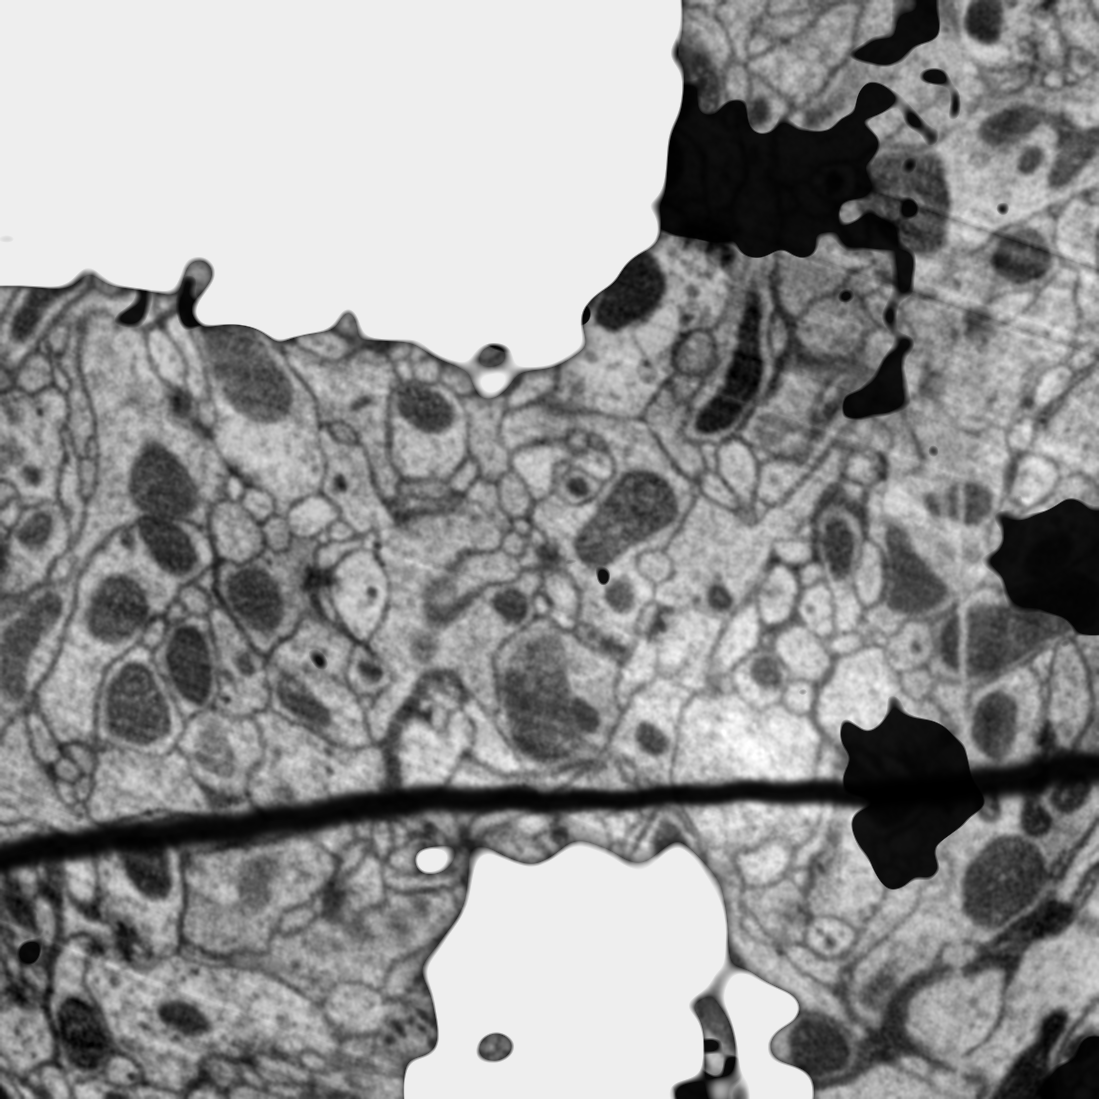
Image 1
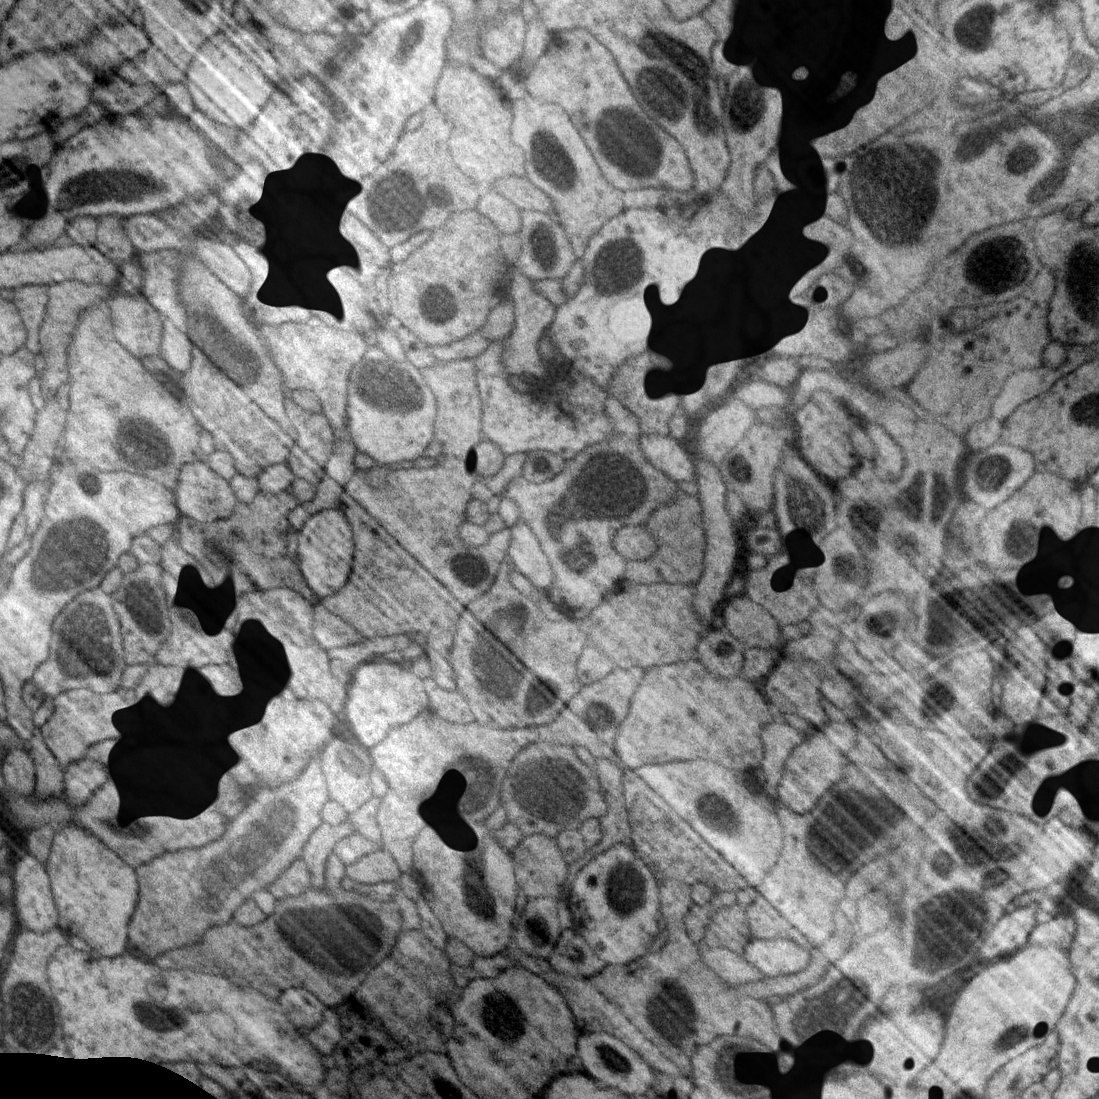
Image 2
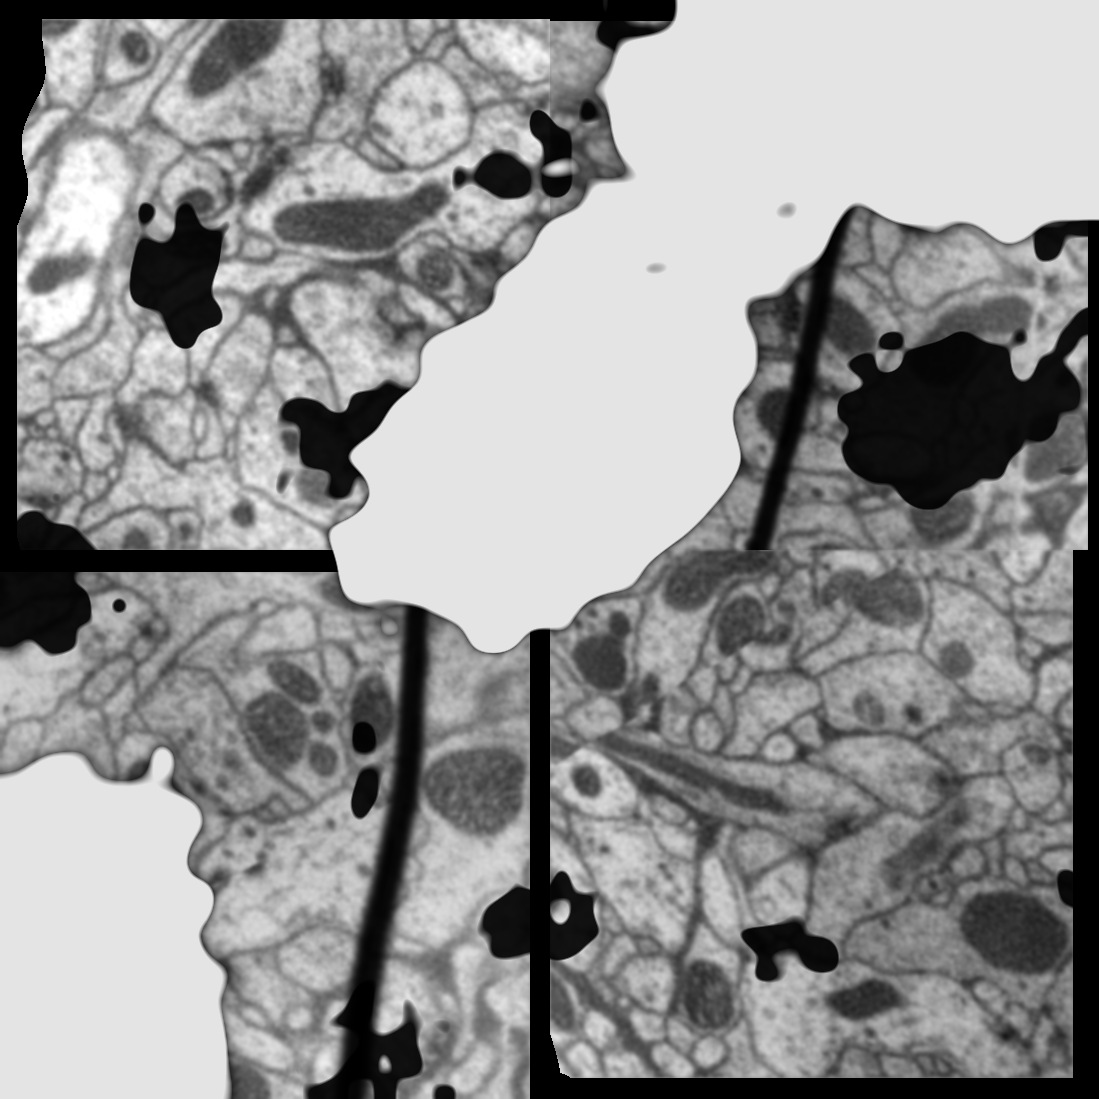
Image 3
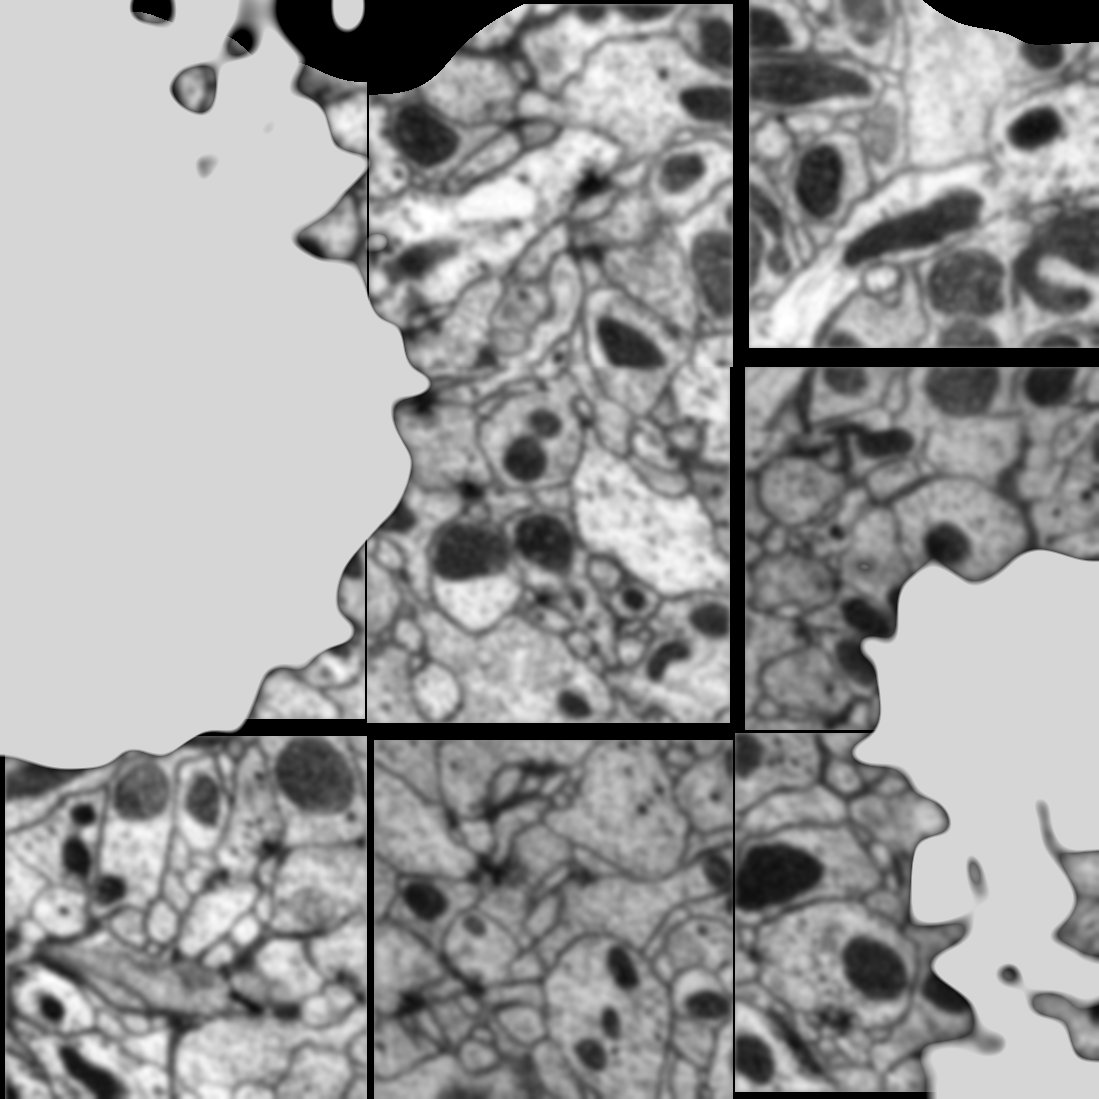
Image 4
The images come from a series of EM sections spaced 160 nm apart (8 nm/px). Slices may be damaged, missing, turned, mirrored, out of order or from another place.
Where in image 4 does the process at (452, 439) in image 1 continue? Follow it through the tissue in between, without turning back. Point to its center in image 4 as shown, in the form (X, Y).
(474, 579)

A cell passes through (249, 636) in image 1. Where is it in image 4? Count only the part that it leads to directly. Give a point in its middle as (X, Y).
(379, 712)

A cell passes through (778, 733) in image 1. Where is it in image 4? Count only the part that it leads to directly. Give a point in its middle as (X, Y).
(803, 864)

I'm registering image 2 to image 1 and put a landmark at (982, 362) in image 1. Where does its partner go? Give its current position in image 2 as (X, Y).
(954, 364)

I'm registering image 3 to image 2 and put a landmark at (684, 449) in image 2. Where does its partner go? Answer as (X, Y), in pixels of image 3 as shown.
(316, 1055)

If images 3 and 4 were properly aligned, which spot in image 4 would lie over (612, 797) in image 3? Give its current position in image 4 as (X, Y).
(68, 1013)

